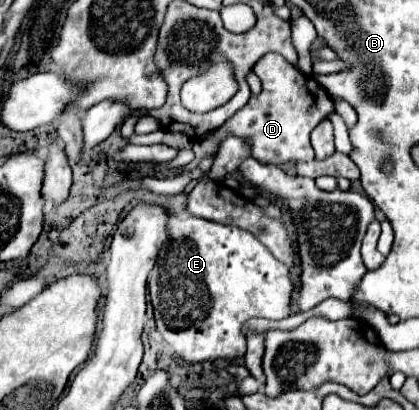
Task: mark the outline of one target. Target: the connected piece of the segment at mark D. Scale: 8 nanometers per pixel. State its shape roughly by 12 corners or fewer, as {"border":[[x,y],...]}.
{"border":[[278,53],[262,93],[193,145],[186,174],[228,135],[264,165],[312,161],[330,95]]}

